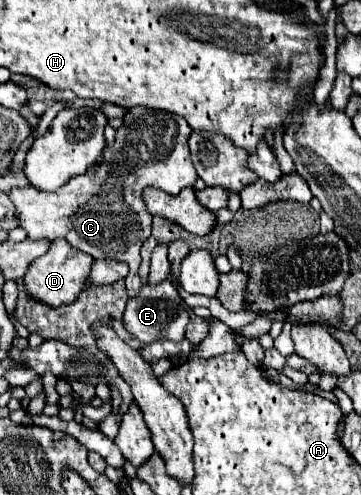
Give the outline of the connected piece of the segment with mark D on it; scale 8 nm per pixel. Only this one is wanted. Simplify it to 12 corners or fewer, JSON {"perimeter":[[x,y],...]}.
{"perimeter":[[57,238],[23,276],[51,308],[85,290],[91,256]]}

